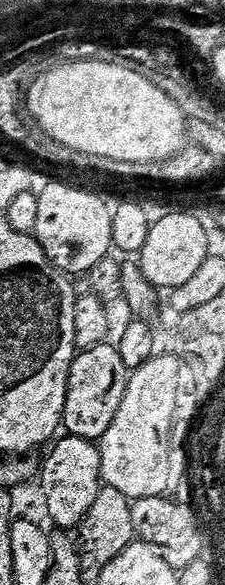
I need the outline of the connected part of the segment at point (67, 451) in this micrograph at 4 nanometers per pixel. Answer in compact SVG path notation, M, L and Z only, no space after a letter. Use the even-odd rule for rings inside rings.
M68 435L62 436L49 451L49 458L46 459L45 465L43 461L43 468L39 473L39 484L46 491L56 528L61 531L73 531L80 526L87 511L91 511L91 503L95 503L95 495L99 495L103 487L101 451L92 441Z

